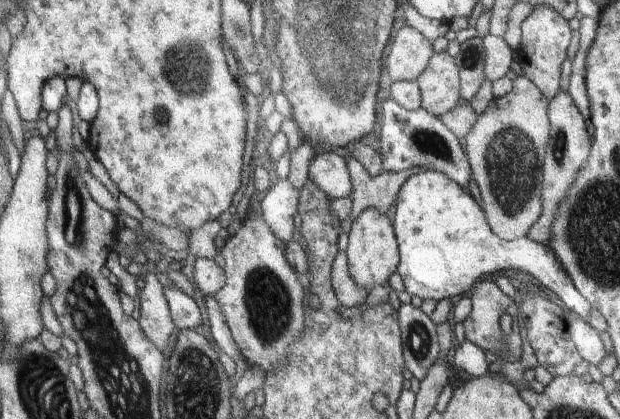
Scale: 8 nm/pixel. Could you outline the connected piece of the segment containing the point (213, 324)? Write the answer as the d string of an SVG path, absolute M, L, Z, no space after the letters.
M213 296L204 297L205 312L207 313L207 322L211 328L211 336L213 336L216 347L228 354L233 360L244 357L239 352L239 346L231 335L229 327L225 324L225 318L221 314L221 306Z

